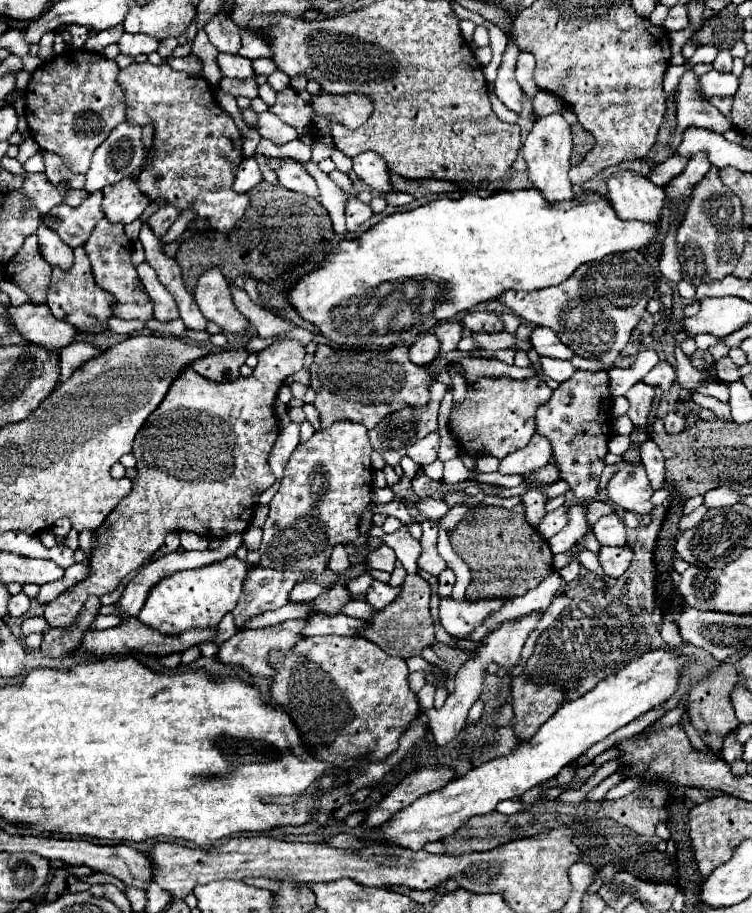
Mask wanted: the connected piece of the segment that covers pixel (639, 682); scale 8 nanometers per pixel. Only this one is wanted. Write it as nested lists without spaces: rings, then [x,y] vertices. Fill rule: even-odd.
[[[650,651],[620,673],[606,677],[592,691],[578,697],[572,703],[562,705],[530,741],[522,741],[508,755],[496,757],[488,763],[482,763],[470,769],[466,775],[452,779],[446,787],[420,797],[414,805],[402,809],[388,825],[382,825],[380,831],[370,833],[370,839],[386,841],[388,845],[398,845],[406,849],[422,849],[430,841],[440,841],[448,833],[460,829],[460,825],[474,815],[486,815],[496,809],[504,799],[516,799],[524,791],[540,785],[542,781],[556,777],[568,763],[588,751],[594,743],[602,741],[616,729],[628,725],[636,717],[644,715],[652,707],[670,699],[676,691],[678,673],[686,657],[676,657],[668,651]]]

